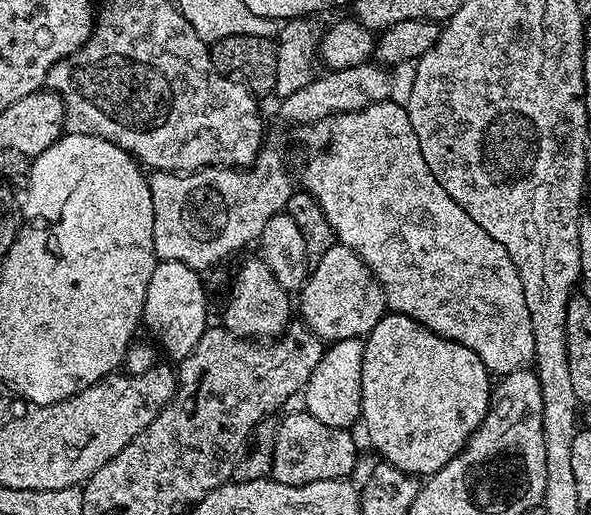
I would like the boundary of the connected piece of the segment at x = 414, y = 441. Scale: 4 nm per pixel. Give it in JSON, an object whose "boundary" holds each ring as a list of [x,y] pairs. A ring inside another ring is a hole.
{"boundary":[[[386,312],[385,316],[379,319],[379,323],[375,323],[375,327],[370,331],[368,337],[364,338],[363,344],[365,350],[363,351],[363,367],[361,368],[361,421],[363,426],[365,425],[365,433],[369,436],[370,443],[377,448],[377,453],[381,456],[378,458],[382,462],[402,469],[403,472],[410,475],[416,475],[418,478],[428,479],[443,467],[447,467],[447,463],[451,463],[451,459],[455,459],[455,455],[459,455],[465,442],[479,427],[479,423],[489,409],[491,374],[479,359],[479,355],[475,355],[475,351],[471,351],[454,341],[449,341],[447,338],[439,336],[438,333],[432,333],[430,329],[422,329],[419,322],[402,313]]]}

